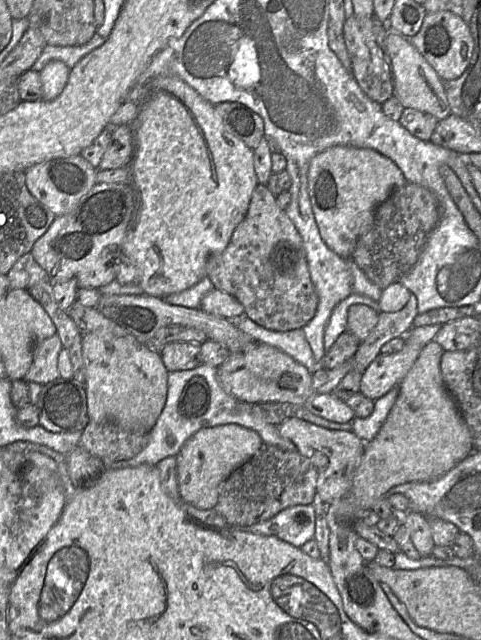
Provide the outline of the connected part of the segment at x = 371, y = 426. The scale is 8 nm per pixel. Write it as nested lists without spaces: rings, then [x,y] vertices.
[[[396,385],[387,394],[374,400],[372,413],[365,418],[355,417],[351,422],[351,431],[365,443],[373,440],[390,413],[398,394],[399,385]]]

